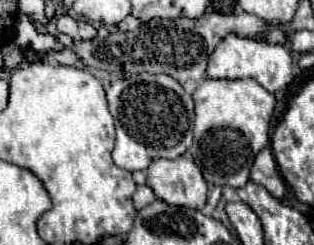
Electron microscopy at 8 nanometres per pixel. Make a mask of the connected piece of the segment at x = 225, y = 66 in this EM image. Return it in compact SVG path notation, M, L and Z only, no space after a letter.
M229 33L209 55L205 75L209 79L255 79L269 93L275 93L293 81L293 59L289 51L277 43L265 43L265 39L249 39L245 35Z

